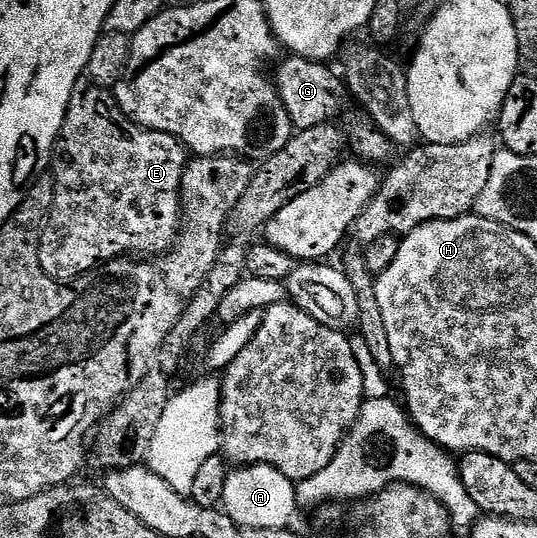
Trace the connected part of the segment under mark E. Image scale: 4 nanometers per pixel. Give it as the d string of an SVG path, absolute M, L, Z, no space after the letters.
M79 84L74 88L74 95L66 113L66 119L58 133L58 144L54 147L52 171L54 170L54 186L52 185L52 205L48 211L48 225L42 231L40 244L40 264L48 276L58 282L69 283L77 280L99 266L113 262L123 256L161 256L167 250L174 249L180 233L180 195L182 192L182 177L188 165L188 151L177 138L170 134L162 134L159 130L145 130L137 126L120 108L117 98L109 89L93 84Z

